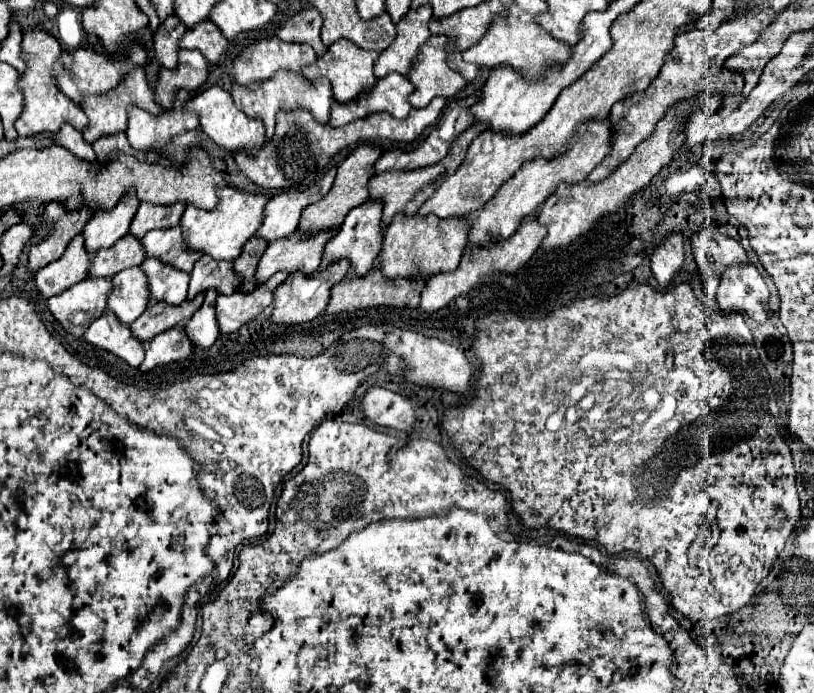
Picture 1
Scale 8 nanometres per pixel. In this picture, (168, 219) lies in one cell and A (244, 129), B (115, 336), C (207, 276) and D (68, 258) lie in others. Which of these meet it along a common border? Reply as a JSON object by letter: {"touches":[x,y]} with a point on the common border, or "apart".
{"A":"apart","B":"apart","C":"apart","D":"apart"}

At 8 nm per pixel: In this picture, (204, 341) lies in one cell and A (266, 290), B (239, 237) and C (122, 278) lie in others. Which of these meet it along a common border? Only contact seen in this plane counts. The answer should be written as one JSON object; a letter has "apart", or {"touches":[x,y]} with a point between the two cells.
{"A":{"touches":[216,315]},"B":"apart","C":"apart"}

